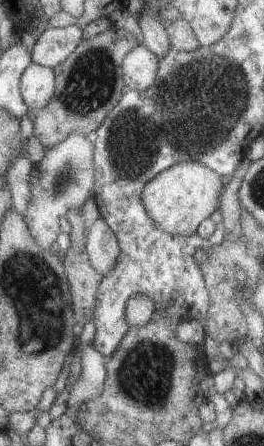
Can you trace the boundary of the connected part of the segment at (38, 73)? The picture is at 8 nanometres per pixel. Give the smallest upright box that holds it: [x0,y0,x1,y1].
[20,64,55,109]

